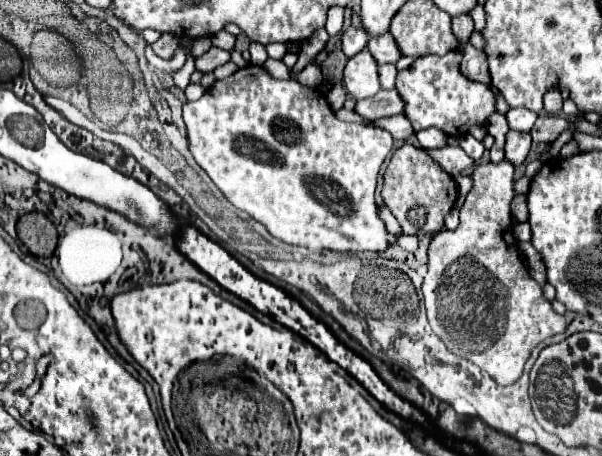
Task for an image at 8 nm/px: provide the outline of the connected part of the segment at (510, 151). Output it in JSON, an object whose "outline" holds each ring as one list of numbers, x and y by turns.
{"outline":[[510,130,506,135,505,158,512,160,514,166,520,166,526,160,528,152,530,152,530,142,532,142,530,133,520,133]]}

